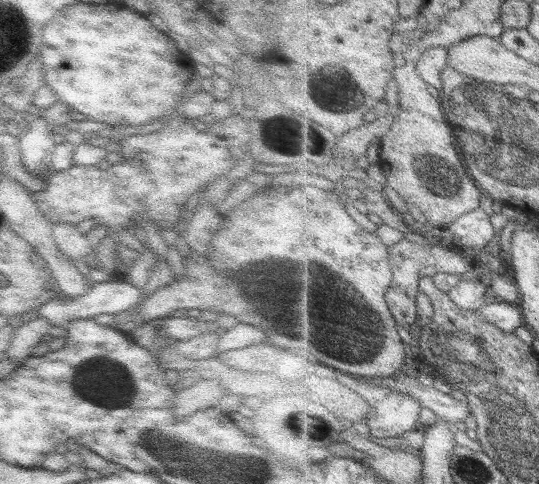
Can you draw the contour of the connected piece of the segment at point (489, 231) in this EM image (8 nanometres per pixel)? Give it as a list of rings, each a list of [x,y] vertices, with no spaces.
[[[481,207],[464,214],[450,225],[449,230],[453,241],[461,244],[466,250],[485,251],[489,244],[497,240],[499,234],[493,226],[491,214],[487,214]]]

